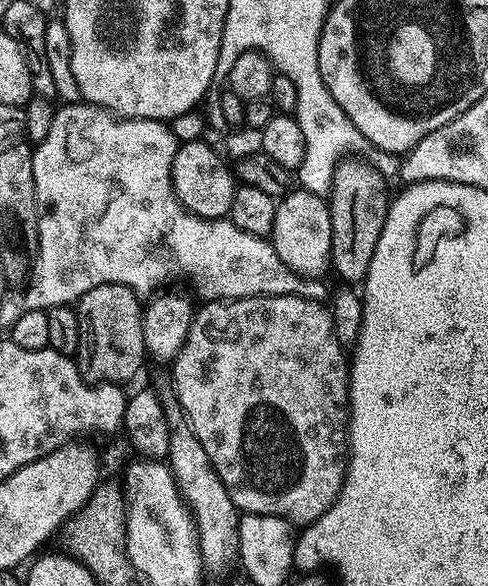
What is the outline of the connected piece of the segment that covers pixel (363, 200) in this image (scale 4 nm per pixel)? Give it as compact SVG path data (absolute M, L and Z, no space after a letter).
M342 158L337 164L337 172L333 174L333 189L327 196L333 234L331 267L343 278L360 284L371 265L379 233L383 233L391 194L385 188L385 179L379 168L372 167L365 159L348 158Z

